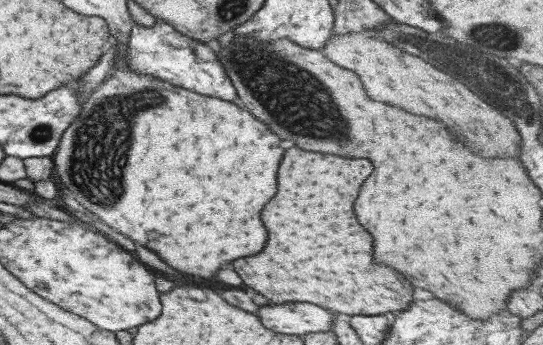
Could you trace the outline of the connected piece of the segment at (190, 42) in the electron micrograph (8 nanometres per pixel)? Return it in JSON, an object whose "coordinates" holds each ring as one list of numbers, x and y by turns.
{"coordinates":[[157,22,154,26,132,25,127,40,127,56,122,63,126,63,127,69,131,71,159,78,202,96,211,96,232,103,236,100,235,88,208,44,178,34,168,24]]}

